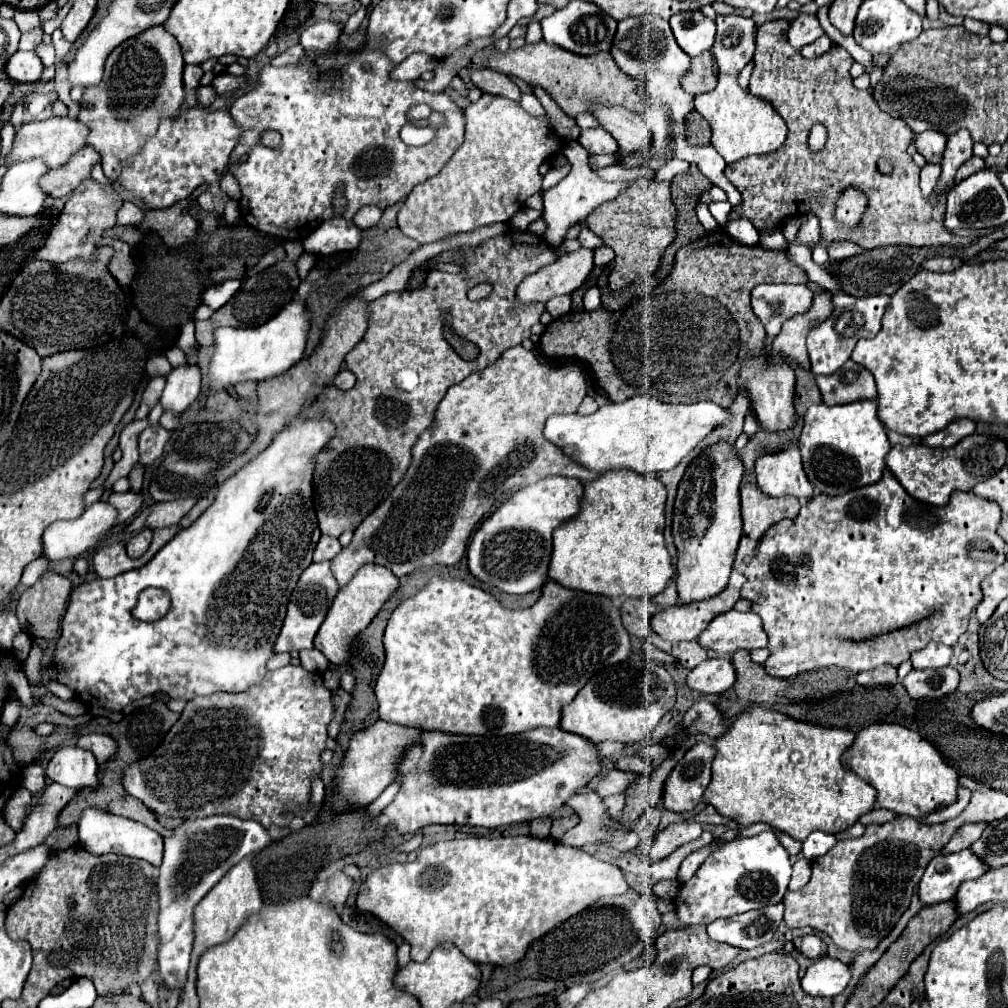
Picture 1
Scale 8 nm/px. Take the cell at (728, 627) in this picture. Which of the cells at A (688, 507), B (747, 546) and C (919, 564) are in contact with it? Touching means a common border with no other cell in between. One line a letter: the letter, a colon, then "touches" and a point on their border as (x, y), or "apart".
A: apart
B: apart
C: touches (761, 625)

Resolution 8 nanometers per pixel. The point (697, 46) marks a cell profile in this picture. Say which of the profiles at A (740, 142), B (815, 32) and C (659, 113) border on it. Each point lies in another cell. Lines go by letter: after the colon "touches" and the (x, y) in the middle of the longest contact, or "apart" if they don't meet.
A: touches (715, 35)
B: apart
C: touches (676, 41)

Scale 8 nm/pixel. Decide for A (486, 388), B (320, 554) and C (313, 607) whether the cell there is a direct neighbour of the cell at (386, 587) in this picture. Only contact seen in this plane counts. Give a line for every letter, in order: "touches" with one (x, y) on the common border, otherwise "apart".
A: touches (372, 563)
B: apart
C: touches (325, 616)

